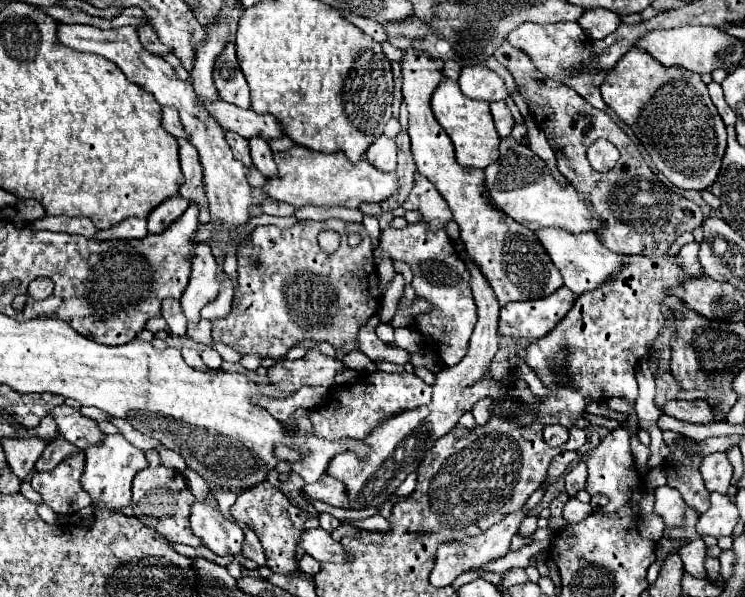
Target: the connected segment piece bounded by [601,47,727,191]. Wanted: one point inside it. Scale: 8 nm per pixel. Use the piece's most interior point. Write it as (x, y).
(677, 123)

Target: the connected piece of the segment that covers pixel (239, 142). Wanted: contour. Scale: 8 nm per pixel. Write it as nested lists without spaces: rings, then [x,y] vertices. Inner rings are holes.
[[[231,131],[225,133],[225,139],[227,139],[235,159],[239,159],[245,167],[253,167],[253,161],[251,161],[251,155],[249,155],[249,147],[247,147],[247,139],[243,139],[243,137],[239,137],[239,135],[231,133]]]

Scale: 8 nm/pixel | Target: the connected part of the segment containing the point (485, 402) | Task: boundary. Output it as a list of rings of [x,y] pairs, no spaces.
[[[483,398],[478,401],[471,410],[472,415],[475,418],[477,425],[485,425],[490,417],[490,406],[493,400],[489,398]]]

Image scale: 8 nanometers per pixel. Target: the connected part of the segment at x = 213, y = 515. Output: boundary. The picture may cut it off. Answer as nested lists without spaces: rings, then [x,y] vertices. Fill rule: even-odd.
[[[215,495],[191,505],[191,531],[217,555],[239,555],[245,543],[243,529],[221,513]]]

